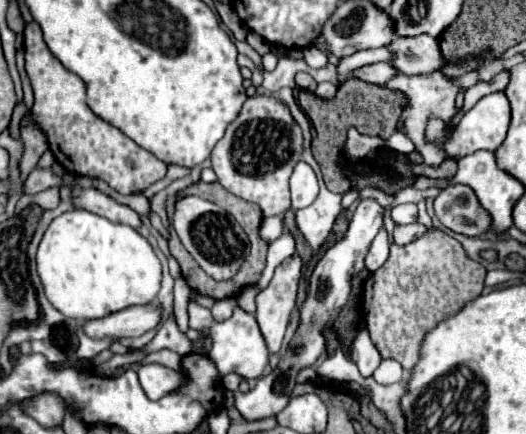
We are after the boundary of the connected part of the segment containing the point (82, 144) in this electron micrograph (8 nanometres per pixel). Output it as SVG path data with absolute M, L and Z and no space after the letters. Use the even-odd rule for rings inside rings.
M29 22L25 26L25 68L35 92L29 116L45 132L49 150L69 174L105 180L113 190L127 196L143 192L165 176L167 164L163 160L155 158L151 152L127 138L119 128L93 114L87 106L85 82L51 54L37 22Z

